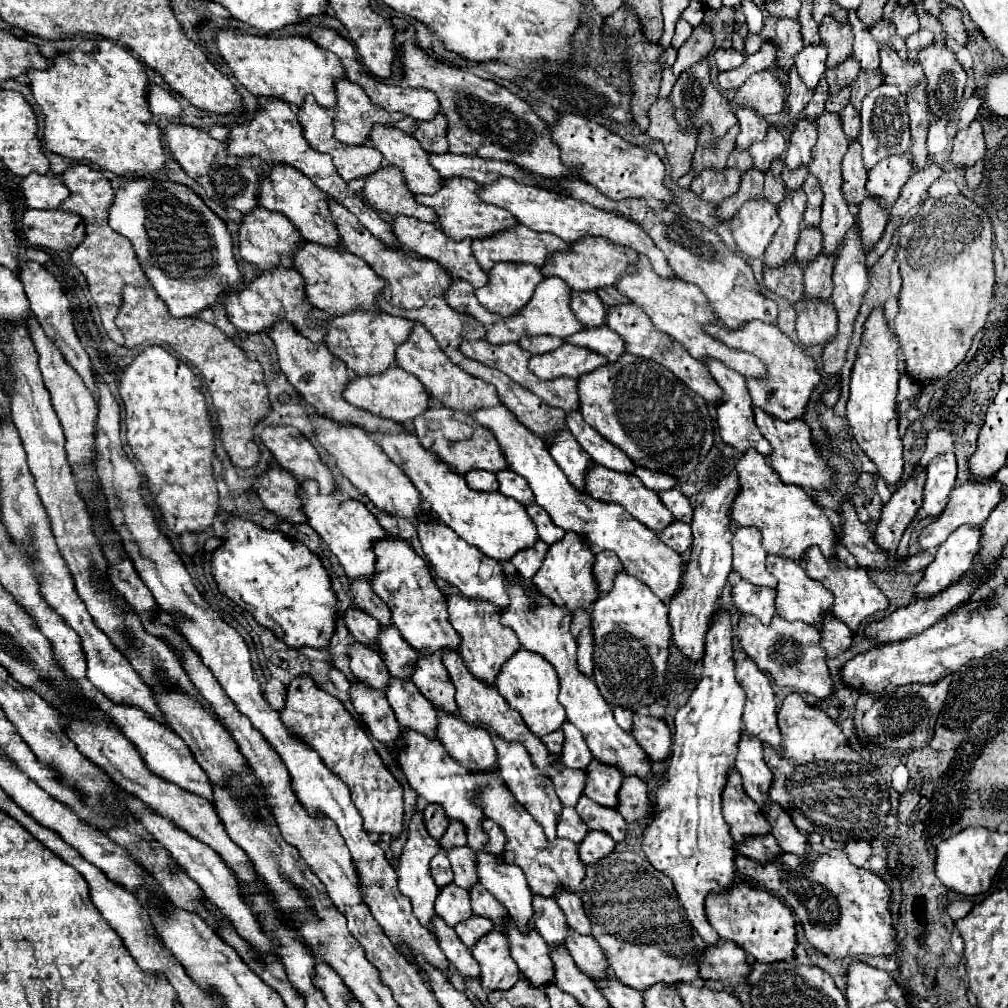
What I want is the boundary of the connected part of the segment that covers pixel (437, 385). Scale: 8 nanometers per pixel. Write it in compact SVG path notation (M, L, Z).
M414 324L408 340L398 346L396 366L406 370L408 374L414 374L426 386L426 390L432 394L432 398L448 408L468 412L474 408L490 408L500 402L496 388L492 388L492 384L488 384L476 376L470 376L460 366L452 364L448 360L448 356L444 356L444 352L440 350L438 342L430 336L430 332L422 324Z

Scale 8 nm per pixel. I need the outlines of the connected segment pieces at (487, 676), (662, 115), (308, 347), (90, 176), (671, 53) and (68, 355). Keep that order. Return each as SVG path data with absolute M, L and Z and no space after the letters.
M462 594L448 596L450 622L456 628L456 632L460 634L458 654L466 660L466 666L474 676L480 676L488 684L494 684L496 672L500 672L500 666L504 664L504 660L508 660L508 656L512 656L512 652L516 652L520 648L520 644L518 644L512 628L500 624L500 616L496 612L488 612L488 614L482 612L484 606L486 606L486 602L480 598L476 600L476 598L468 598Z
M656 100L648 116L650 116L650 126L646 134L652 140L660 140L664 144L672 180L682 178L690 170L692 154L696 148L696 136L684 134L680 132L680 128L676 128L676 120L672 116L672 104L668 104L668 100Z
M280 320L278 324L272 324L268 330L268 336L274 340L276 352L278 352L278 364L282 368L282 372L286 374L288 382L296 388L296 392L322 416L328 416L336 422L350 422L356 424L360 428L366 428L366 432L386 432L386 434L396 434L402 432L404 428L400 424L394 424L392 420L374 416L366 410L360 410L352 404L348 404L342 398L344 386L348 382L348 370L346 364L336 358L328 346L324 342L310 342L308 338L300 336L300 332L296 332L296 328L292 328L292 324L288 320Z
M74 162L64 174L62 174L62 182L66 184L66 188L70 190L70 196L62 202L62 210L66 212L76 212L84 218L86 224L86 238L70 252L70 262L74 268L78 268L86 280L88 280L88 288L90 294L100 310L100 318L102 324L106 328L106 334L116 342L116 344L124 344L122 332L116 328L114 324L114 316L118 312L118 306L122 302L122 286L124 284L146 284L146 276L144 270L140 268L136 254L132 252L132 244L128 238L124 238L122 234L114 232L108 226L108 208L112 204L112 196L114 190L108 182L108 178L104 176L104 172L84 164L84 162Z
M666 48L662 54L660 54L660 58L658 58L658 66L662 68L662 70L666 70L666 68L670 68L672 64L674 64L674 60L676 60L676 48Z
M28 264L28 268L24 268L24 272L20 274L20 280L24 284L24 292L26 292L28 300L32 302L32 312L34 312L38 324L42 326L42 330L46 332L46 336L54 342L54 346L62 352L64 360L78 372L78 376L82 378L82 382L86 384L86 388L94 396L94 400L98 400L98 382L96 382L90 358L84 352L80 340L78 340L78 336L74 332L72 314L70 314L70 302L66 300L60 282L46 268L40 268L40 264Z

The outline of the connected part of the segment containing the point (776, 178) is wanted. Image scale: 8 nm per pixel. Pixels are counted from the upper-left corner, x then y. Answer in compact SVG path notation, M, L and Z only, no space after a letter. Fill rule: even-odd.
M774 160L772 168L764 174L766 176L764 200L772 202L774 206L780 206L780 202L784 200L784 184L782 184L780 172L782 172L782 160Z

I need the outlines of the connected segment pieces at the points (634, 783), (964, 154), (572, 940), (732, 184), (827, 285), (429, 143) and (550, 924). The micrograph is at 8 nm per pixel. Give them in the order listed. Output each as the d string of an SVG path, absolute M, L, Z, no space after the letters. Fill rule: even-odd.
M624 776L618 790L618 808L626 822L636 822L650 816L650 800L646 782L638 776Z
M974 120L966 130L960 130L954 138L954 148L950 154L950 164L956 168L968 168L984 158L984 136L982 126Z
M568 928L566 948L584 974L588 974L590 978L608 976L608 962L604 960L604 954L600 952L600 946L592 936L584 936Z
M726 168L724 172L702 172L692 180L690 190L698 198L718 206L722 200L734 196L738 192L738 186L740 186L740 172Z
M816 256L812 264L804 270L804 286L806 298L818 298L818 300L830 300L832 296L832 270L834 260L828 260L828 256Z
M438 112L432 120L418 120L414 138L430 154L432 152L434 154L446 152L448 150L448 140L446 140L446 120L444 120L444 116Z
M534 894L532 906L534 906L532 924L546 940L546 944L550 946L562 944L566 938L566 918L560 906L554 902L554 898L544 898Z

